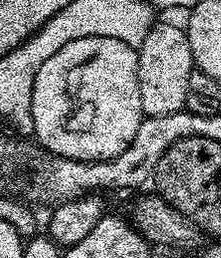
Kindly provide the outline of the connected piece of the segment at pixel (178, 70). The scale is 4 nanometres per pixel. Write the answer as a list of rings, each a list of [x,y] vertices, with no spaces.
[[[157,22],[150,29],[150,33],[146,33],[136,56],[138,57],[138,93],[142,97],[142,109],[145,116],[165,115],[166,113],[178,113],[184,110],[186,85],[190,81],[190,73],[194,70],[187,30],[183,26],[175,27],[172,23]]]

